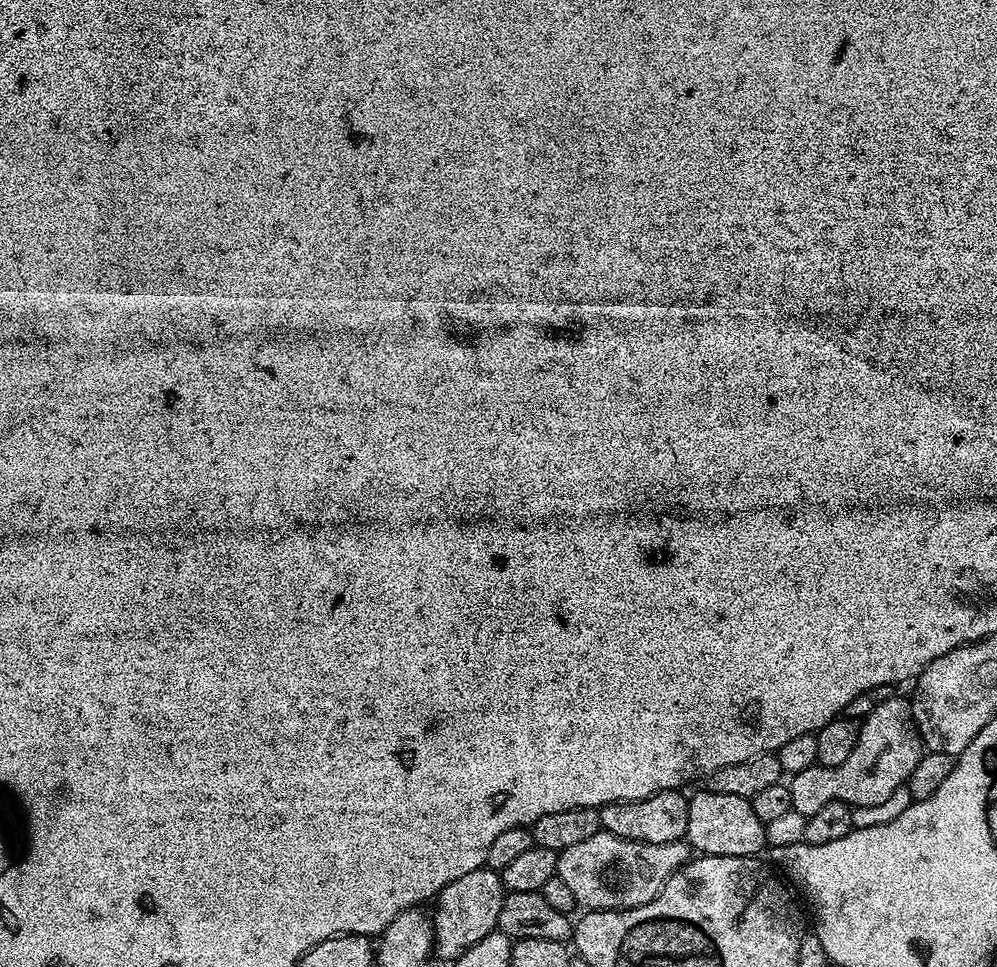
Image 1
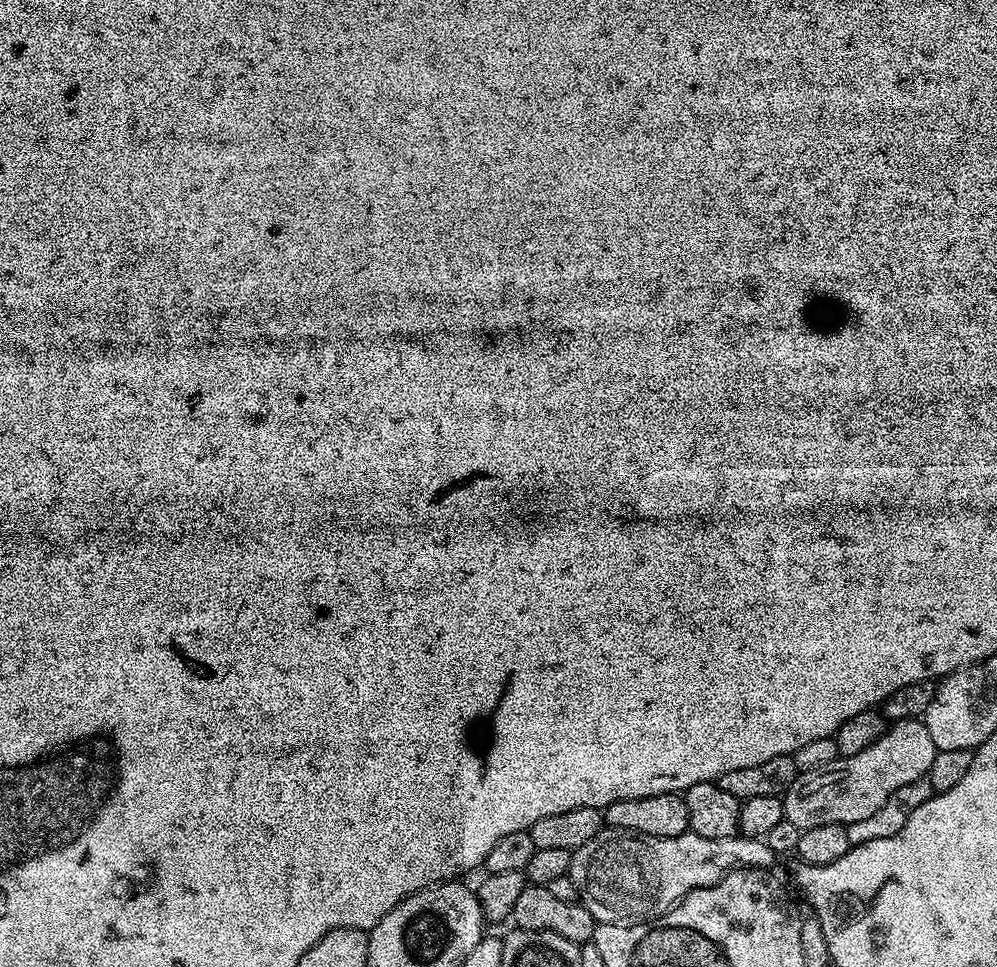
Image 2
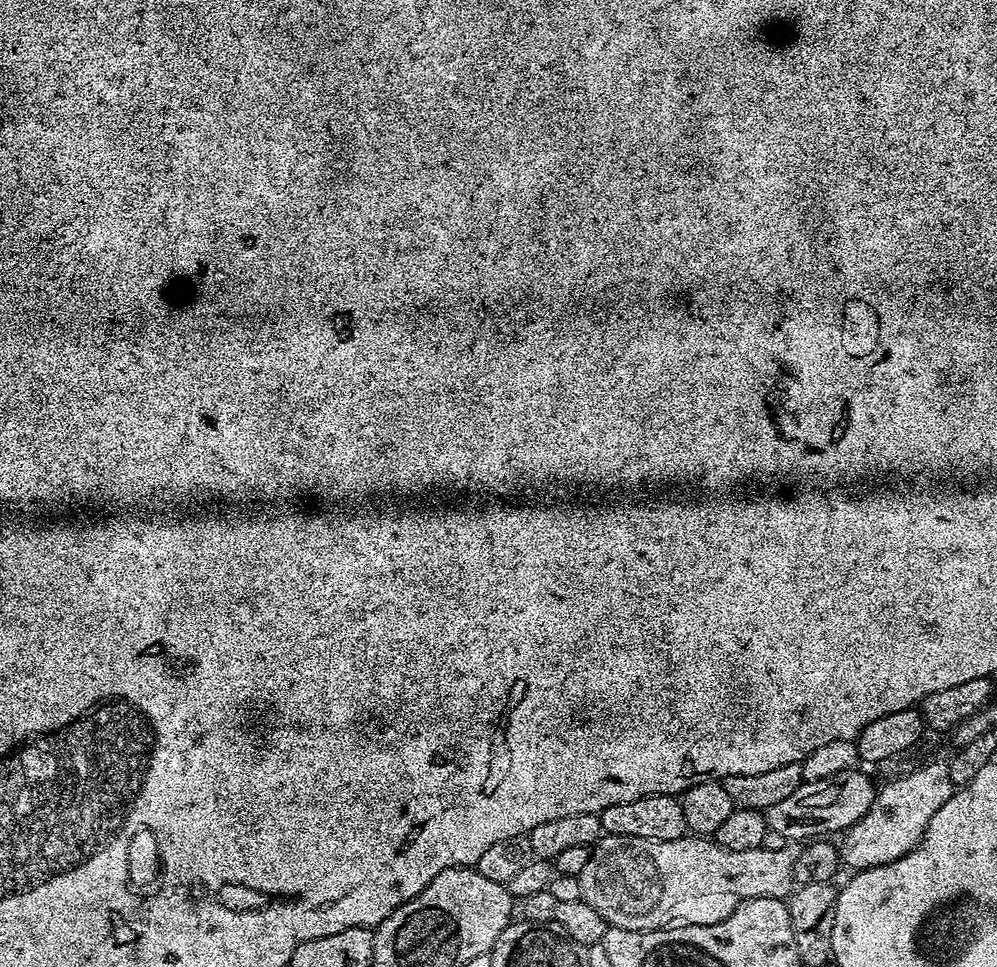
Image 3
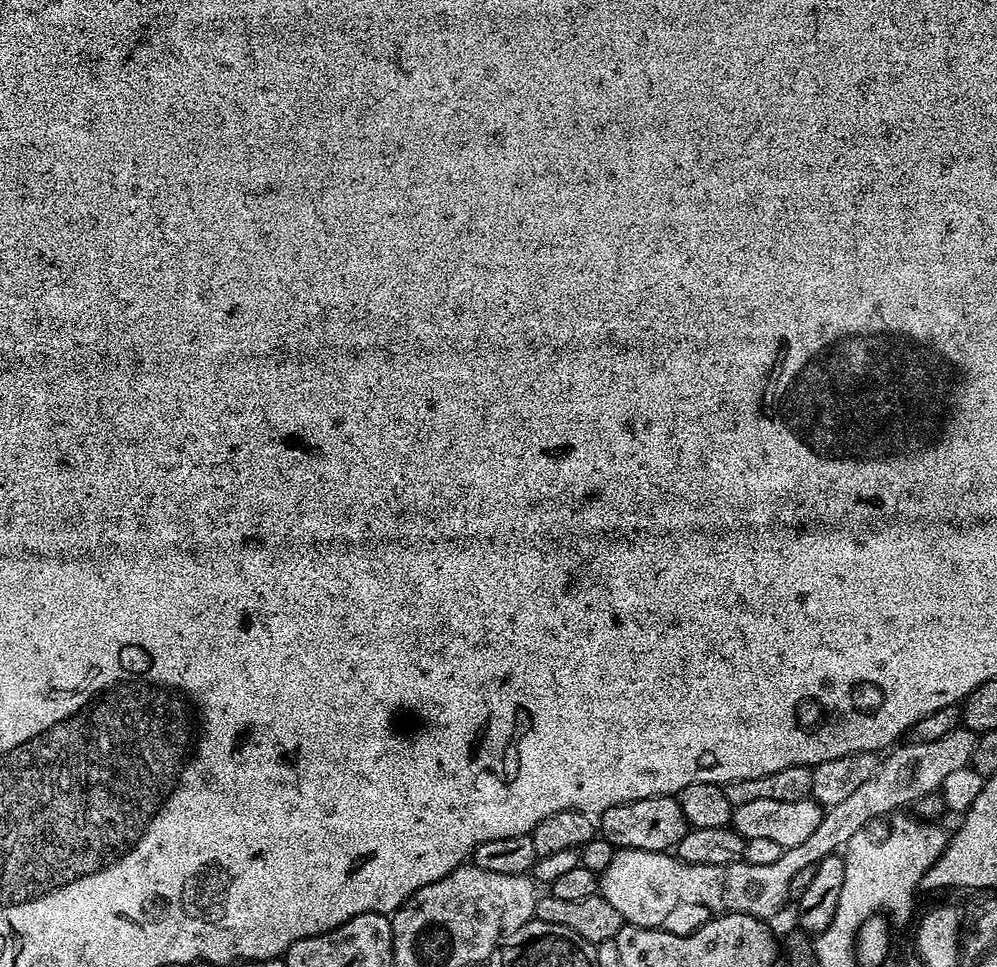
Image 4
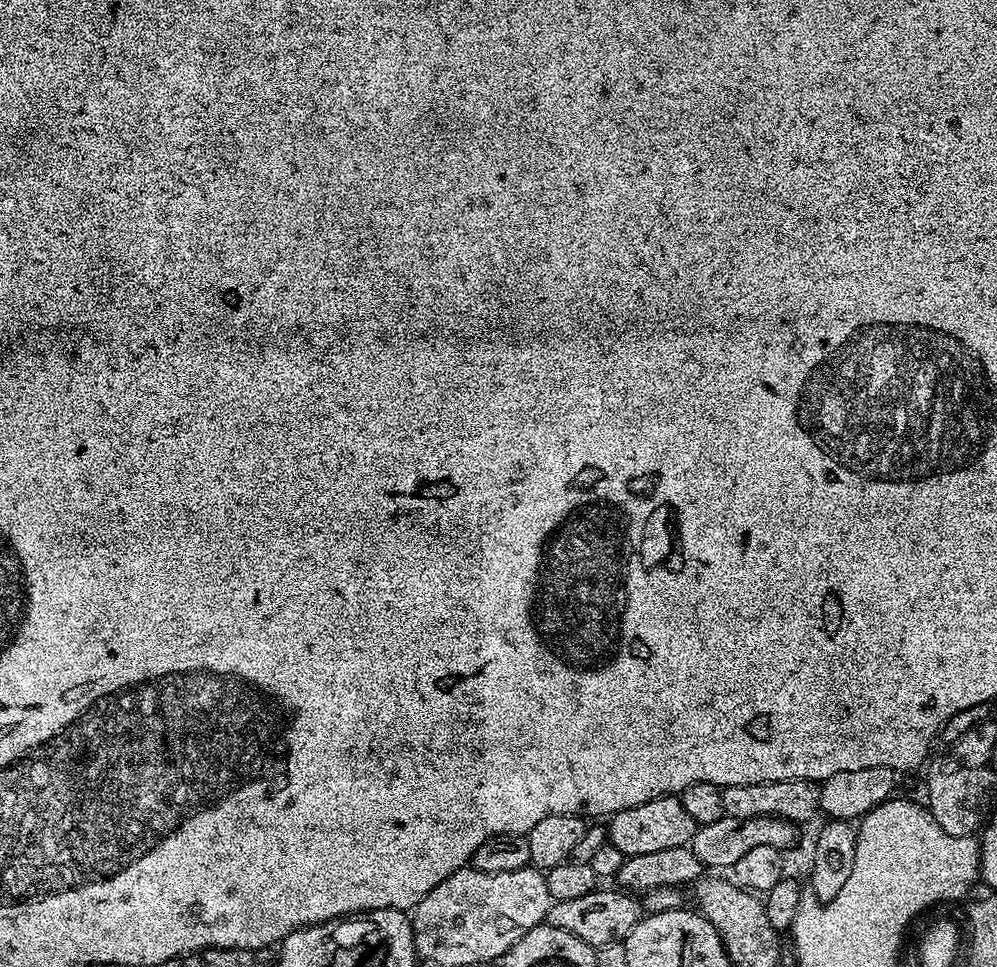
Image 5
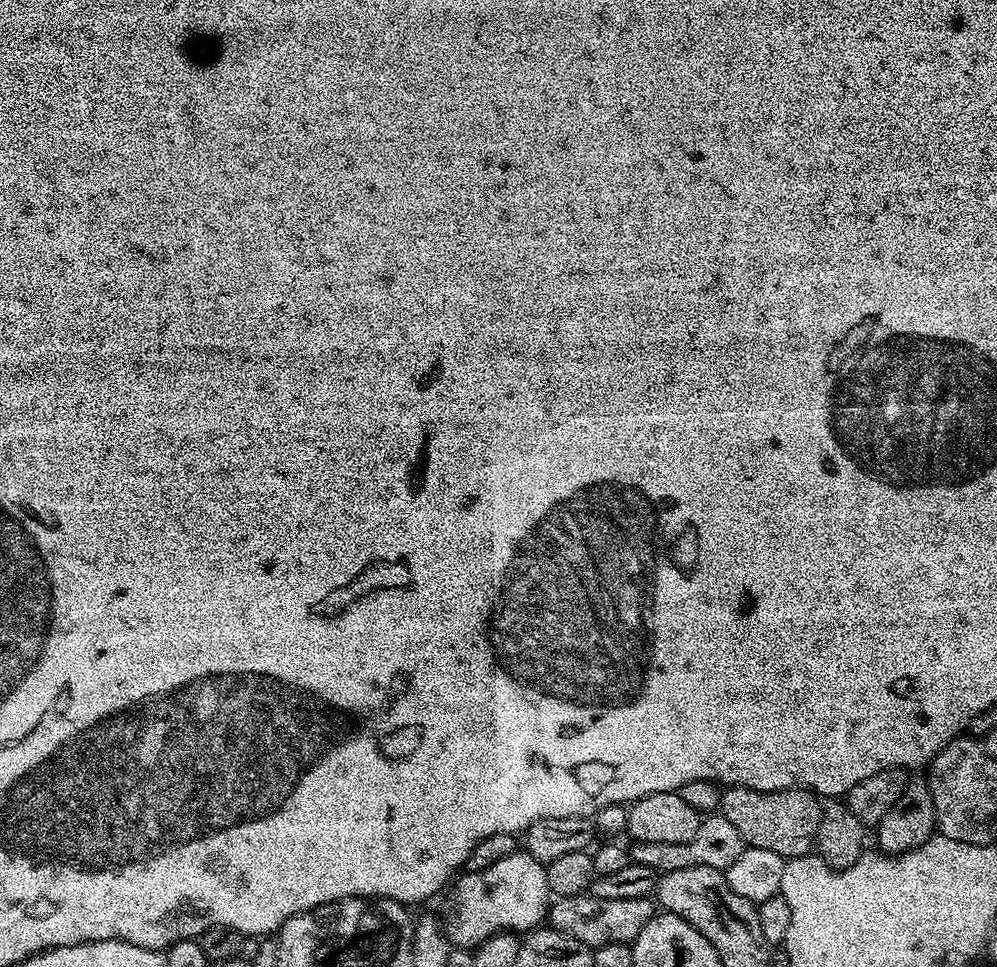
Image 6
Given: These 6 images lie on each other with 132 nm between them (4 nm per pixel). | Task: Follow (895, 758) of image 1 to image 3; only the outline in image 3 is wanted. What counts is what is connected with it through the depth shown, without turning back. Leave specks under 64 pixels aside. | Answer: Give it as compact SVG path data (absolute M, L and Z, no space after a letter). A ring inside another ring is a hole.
M861 770L834 774L830 778L809 780L798 786L783 802L766 810L769 832L782 834L790 842L807 842L813 838L824 838L828 832L843 833L854 822L858 822L870 810L878 791L875 784Z

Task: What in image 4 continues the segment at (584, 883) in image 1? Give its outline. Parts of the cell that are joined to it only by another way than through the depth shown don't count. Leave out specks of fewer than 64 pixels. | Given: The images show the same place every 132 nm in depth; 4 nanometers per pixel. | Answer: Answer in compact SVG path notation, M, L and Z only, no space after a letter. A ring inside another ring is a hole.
M963 726L956 728L950 734L942 734L934 742L911 742L901 743L893 747L881 759L880 768L867 782L862 782L854 794L850 794L838 806L827 809L824 818L821 820L818 830L806 838L806 842L798 842L798 846L786 848L782 858L778 862L769 862L767 866L754 866L753 864L739 863L727 864L726 866L698 866L697 864L687 864L677 858L675 854L668 852L651 852L650 850L634 850L633 848L622 848L616 851L614 858L610 858L610 866L599 873L598 892L618 910L621 921L635 924L638 928L660 928L668 919L672 912L679 908L709 908L712 914L727 914L729 912L745 912L751 916L756 916L765 922L771 921L771 916L776 916L784 908L784 903L789 903L790 881L798 870L806 870L825 860L830 855L839 853L847 845L854 834L865 831L869 827L871 820L876 820L879 816L885 818L899 813L907 806L915 805L917 800L924 796L939 793L945 787L954 774L954 770L962 770L969 767L972 762L972 755L976 749L977 733Z

